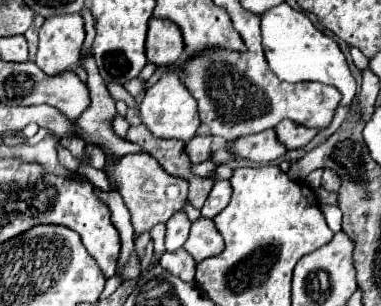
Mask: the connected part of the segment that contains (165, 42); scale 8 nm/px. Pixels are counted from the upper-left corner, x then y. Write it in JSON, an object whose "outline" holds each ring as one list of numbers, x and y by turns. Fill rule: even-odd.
{"outline":[[151,18,149,20,149,32,147,32,147,60,163,66,173,64,181,58,185,50,181,30,177,24,169,20]]}

